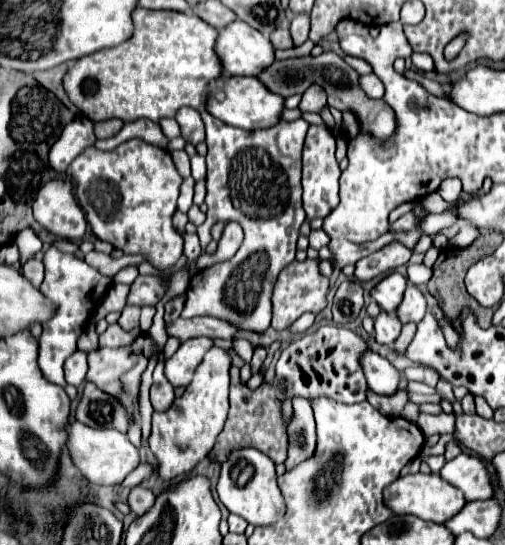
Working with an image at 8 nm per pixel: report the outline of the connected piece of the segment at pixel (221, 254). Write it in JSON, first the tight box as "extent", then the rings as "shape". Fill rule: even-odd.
{"extent":[197,222,243,270],"shape":[[[229,222],[229,224],[225,226],[225,232],[223,232],[221,240],[219,240],[217,252],[215,252],[213,256],[199,256],[197,266],[203,270],[203,268],[207,268],[207,266],[213,266],[213,264],[217,264],[217,262],[221,262],[221,260],[231,258],[231,256],[239,250],[241,242],[243,242],[243,230],[241,230],[241,226],[239,226],[237,222]]]}

